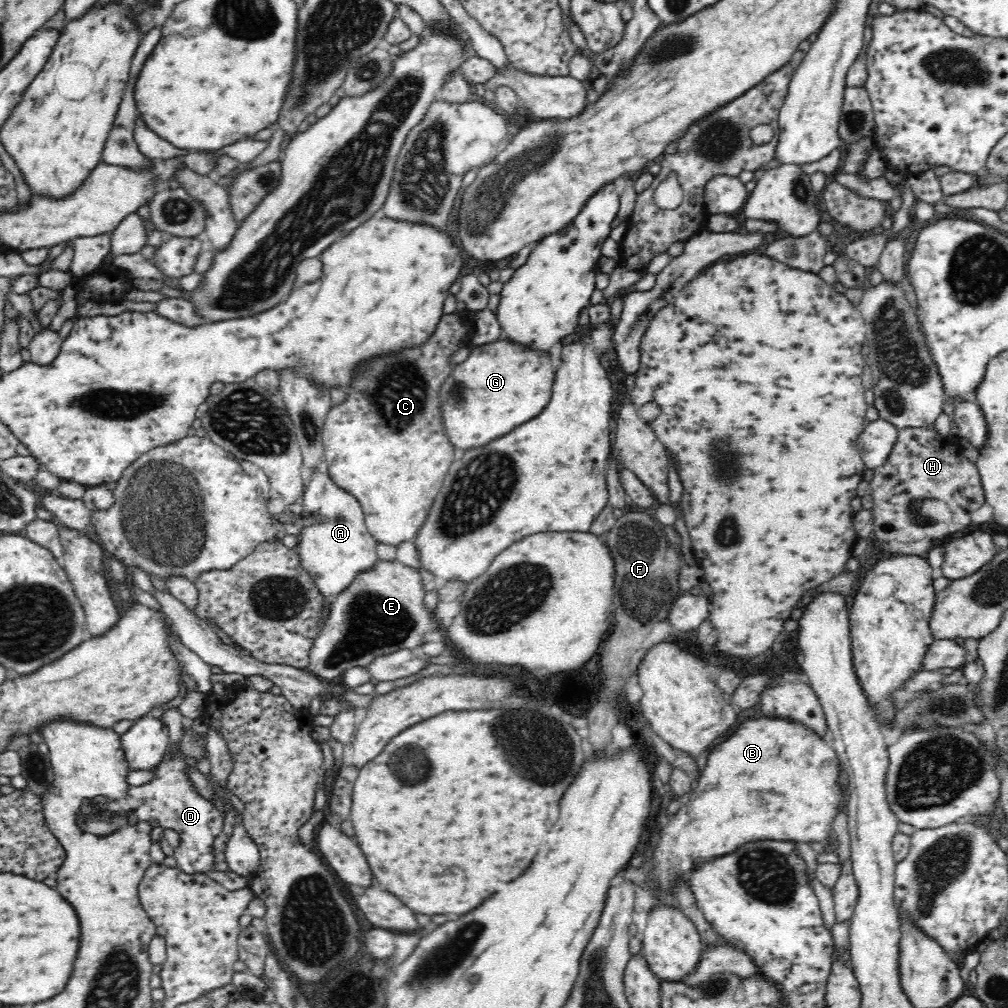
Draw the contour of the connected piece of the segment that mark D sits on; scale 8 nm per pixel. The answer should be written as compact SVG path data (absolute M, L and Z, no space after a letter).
M186 719L182 724L179 741L172 743L152 769L152 780L142 786L130 787L134 811L143 821L158 822L165 828L164 838L174 848L173 857L178 868L186 873L204 873L214 870L215 857L213 841L220 834L224 813L216 809L207 795L198 791L190 777L192 770L198 770L198 762L208 758L206 739L196 733L194 720Z

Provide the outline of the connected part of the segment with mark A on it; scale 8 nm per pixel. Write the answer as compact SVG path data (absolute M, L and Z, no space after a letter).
M325 469L312 473L299 503L299 516L303 517L299 520L301 532L296 546L299 566L311 576L324 599L338 597L354 584L356 576L374 570L380 562L377 542L364 524L358 500L346 496L346 492L338 492Z

